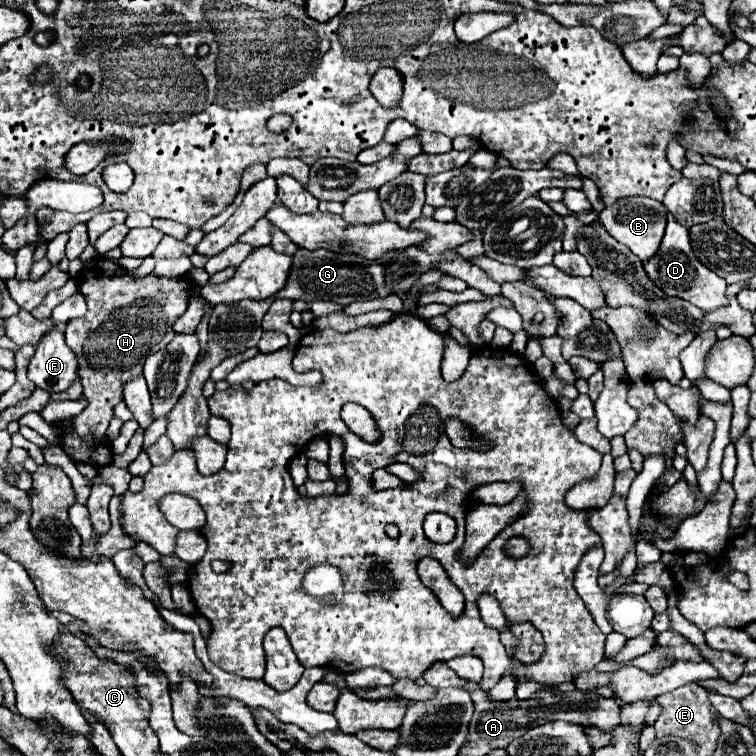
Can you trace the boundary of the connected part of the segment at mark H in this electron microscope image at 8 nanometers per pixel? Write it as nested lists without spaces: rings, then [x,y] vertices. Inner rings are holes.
[[[94,256],[76,276],[78,290],[88,302],[88,312],[82,318],[66,324],[66,344],[76,352],[80,382],[88,408],[72,418],[68,428],[62,428],[62,448],[74,462],[92,464],[96,468],[112,462],[112,448],[106,436],[108,422],[114,418],[114,406],[122,400],[122,390],[128,380],[142,374],[144,360],[172,342],[176,336],[172,324],[188,308],[192,282],[182,278],[158,278],[148,274],[134,278],[132,272],[104,256]],[[156,336],[156,346],[152,346]]]

